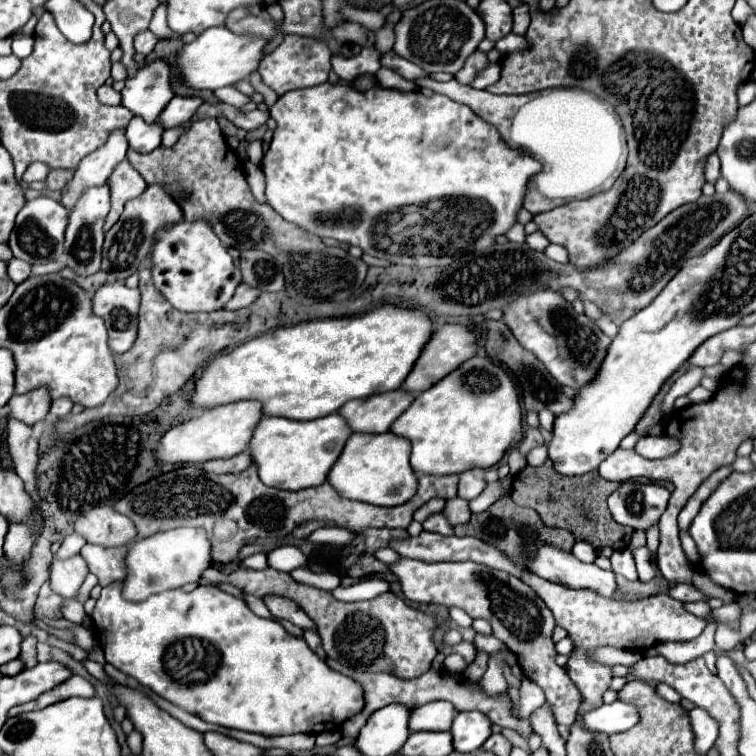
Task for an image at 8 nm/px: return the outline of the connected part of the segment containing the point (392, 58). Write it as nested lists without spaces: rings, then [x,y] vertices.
[[[393,51],[385,53],[385,57],[383,57],[381,65],[385,65],[385,67],[389,67],[389,69],[397,71],[401,77],[405,77],[405,79],[409,79],[409,81],[417,81],[417,79],[423,79],[423,77],[429,77],[429,73],[427,73],[427,71],[423,71],[423,69],[421,69],[421,67],[417,67],[415,63],[409,63],[407,59],[397,57]]]

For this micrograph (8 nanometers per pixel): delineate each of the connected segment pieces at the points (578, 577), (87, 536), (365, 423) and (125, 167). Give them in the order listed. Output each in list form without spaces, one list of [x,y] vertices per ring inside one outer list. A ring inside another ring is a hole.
[[[553,545],[539,547],[535,557],[529,559],[527,567],[543,579],[567,585],[571,589],[589,587],[609,599],[613,599],[617,591],[615,575],[611,571],[599,569],[597,565],[581,563],[573,553],[567,553]]]
[[[109,505],[93,507],[75,523],[75,533],[79,533],[87,543],[115,547],[135,541],[137,531],[131,519],[113,511]]]
[[[403,389],[387,391],[383,395],[371,395],[367,399],[353,399],[339,409],[353,431],[365,433],[385,433],[391,429],[393,421],[413,403],[415,395]]]
[[[121,161],[113,169],[113,175],[109,177],[109,185],[111,185],[111,211],[109,211],[109,219],[105,221],[105,227],[113,227],[121,217],[125,203],[135,199],[147,189],[145,179],[127,161]]]

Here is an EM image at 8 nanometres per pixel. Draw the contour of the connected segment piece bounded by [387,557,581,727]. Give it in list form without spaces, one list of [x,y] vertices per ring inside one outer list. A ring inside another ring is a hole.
[[[399,557],[395,563],[387,565],[391,573],[397,575],[403,595],[409,601],[417,603],[437,603],[445,607],[461,607],[473,619],[481,617],[491,623],[493,635],[507,643],[507,647],[517,655],[519,665],[525,675],[535,681],[547,697],[547,703],[553,709],[553,715],[559,725],[571,725],[577,715],[577,707],[581,705],[581,693],[573,687],[567,671],[555,663],[557,651],[551,639],[555,629],[555,617],[541,601],[541,597],[521,579],[497,571],[493,567],[463,561],[463,563],[425,563],[419,559]]]

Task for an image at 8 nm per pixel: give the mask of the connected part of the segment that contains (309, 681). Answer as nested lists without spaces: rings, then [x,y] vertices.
[[[115,581],[115,583],[103,587],[103,591],[101,591],[99,599],[97,599],[97,605],[93,609],[93,615],[91,615],[91,627],[93,627],[93,633],[95,633],[95,639],[97,639],[99,647],[105,651],[107,663],[115,665],[125,675],[137,679],[143,687],[151,689],[155,695],[159,695],[159,697],[163,697],[163,699],[179,705],[181,709],[185,709],[185,711],[201,717],[207,723],[215,723],[215,725],[229,727],[229,729],[239,729],[239,731],[249,731],[249,733],[257,733],[257,735],[265,735],[265,737],[281,737],[281,735],[293,735],[293,733],[311,733],[311,735],[317,735],[317,733],[323,733],[323,731],[337,731],[347,719],[351,719],[357,713],[363,713],[363,707],[365,707],[363,687],[355,679],[351,679],[351,677],[347,677],[347,675],[331,669],[317,653],[309,651],[309,647],[307,647],[307,643],[305,643],[303,637],[289,635],[273,619],[257,617],[247,607],[247,603],[241,597],[223,593],[217,587],[203,587],[203,585],[199,585],[191,593],[185,593],[183,589],[173,589],[173,591],[163,591],[163,593],[151,595],[145,601],[135,602],[127,601],[123,597],[123,581]]]

